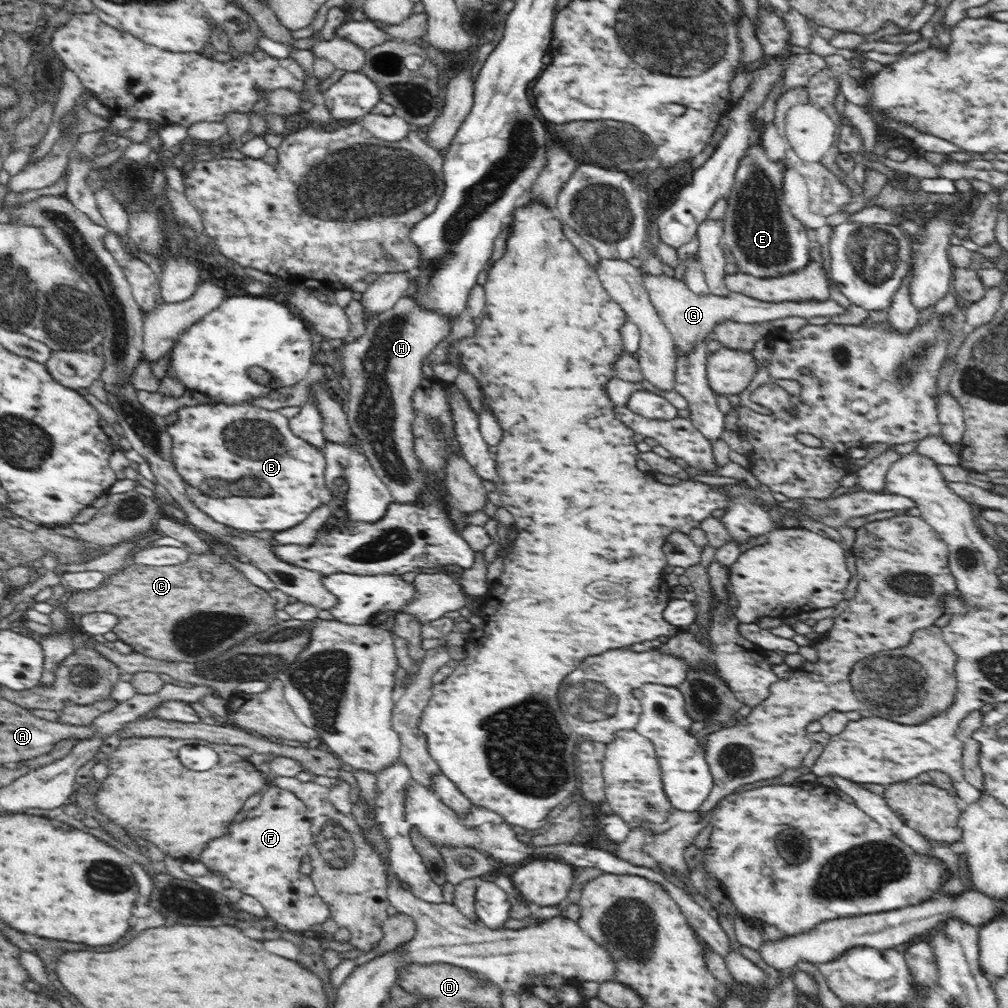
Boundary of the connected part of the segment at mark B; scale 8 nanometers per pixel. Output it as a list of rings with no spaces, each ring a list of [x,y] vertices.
[[[215,402],[214,404],[198,404],[198,406],[186,406],[176,410],[178,414],[178,422],[168,426],[168,434],[170,434],[173,444],[172,456],[176,472],[182,477],[185,484],[185,491],[188,498],[202,511],[208,514],[220,524],[225,524],[237,530],[273,530],[275,532],[292,528],[306,520],[311,512],[314,512],[320,505],[334,503],[335,506],[339,500],[332,494],[332,491],[325,487],[324,471],[326,468],[325,456],[322,450],[317,450],[315,446],[308,444],[302,438],[292,434],[289,426],[289,419],[280,414],[278,411],[266,410],[252,404],[235,404],[228,405]]]

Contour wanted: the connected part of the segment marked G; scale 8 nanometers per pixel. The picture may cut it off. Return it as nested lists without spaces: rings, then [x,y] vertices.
[[[641,274],[644,287],[648,291],[652,304],[656,307],[662,322],[675,340],[675,346],[679,355],[688,354],[694,350],[696,344],[706,340],[708,334],[713,334],[714,326],[730,320],[742,324],[752,324],[786,318],[786,316],[800,316],[800,318],[812,318],[812,316],[838,316],[845,313],[845,308],[831,298],[828,300],[806,300],[768,302],[746,296],[736,291],[730,291],[728,295],[716,296],[712,293],[698,295],[682,282],[674,277],[651,276]]]

